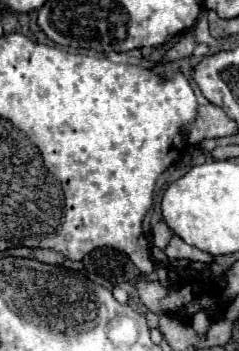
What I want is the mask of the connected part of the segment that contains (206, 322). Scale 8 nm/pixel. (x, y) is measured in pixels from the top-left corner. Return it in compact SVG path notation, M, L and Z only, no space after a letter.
M200 309L198 313L192 315L192 327L194 327L198 333L206 333L206 331L208 331L208 327L210 327L210 319L208 319L206 309Z

